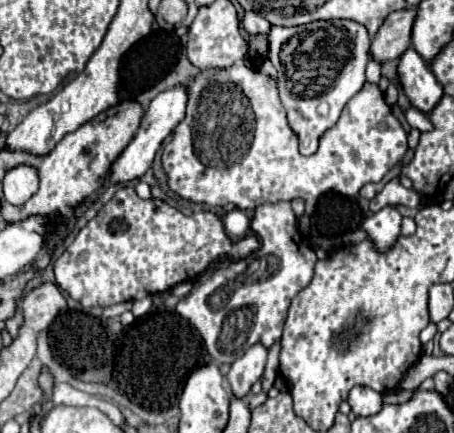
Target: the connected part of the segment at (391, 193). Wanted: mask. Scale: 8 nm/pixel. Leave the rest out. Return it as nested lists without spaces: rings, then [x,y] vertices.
[[[392,179],[382,191],[380,195],[376,195],[370,201],[370,211],[376,213],[386,205],[406,205],[406,207],[420,207],[422,205],[422,195],[418,195],[412,189],[404,189],[398,179]]]

